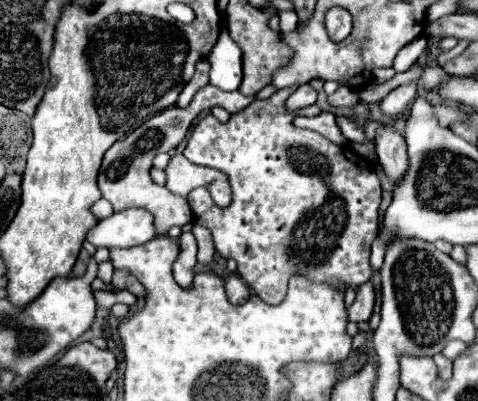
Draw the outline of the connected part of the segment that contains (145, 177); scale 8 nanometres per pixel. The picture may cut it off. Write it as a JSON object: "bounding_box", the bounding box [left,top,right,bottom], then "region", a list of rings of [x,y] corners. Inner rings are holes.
{"bounding_box":[98,85,256,235],"region":[[[206,85],[204,89],[200,89],[196,93],[196,97],[192,99],[190,107],[180,109],[180,107],[170,107],[164,111],[158,111],[154,117],[150,117],[146,123],[142,123],[136,131],[132,131],[128,137],[124,137],[122,141],[116,141],[108,153],[104,155],[102,167],[100,167],[100,175],[98,175],[98,187],[102,191],[102,197],[108,199],[114,207],[114,211],[122,211],[128,207],[142,207],[152,211],[154,219],[156,219],[156,231],[158,235],[168,233],[170,227],[174,225],[188,225],[192,223],[192,211],[188,205],[188,199],[180,199],[178,195],[174,195],[172,191],[168,191],[162,185],[156,185],[150,177],[150,167],[152,167],[152,159],[158,153],[170,151],[174,147],[178,147],[178,143],[186,137],[194,117],[204,111],[204,109],[212,109],[216,105],[224,107],[230,113],[236,113],[240,109],[244,109],[246,105],[250,105],[256,97],[246,97],[240,95],[240,91],[222,91],[214,85]]]}

